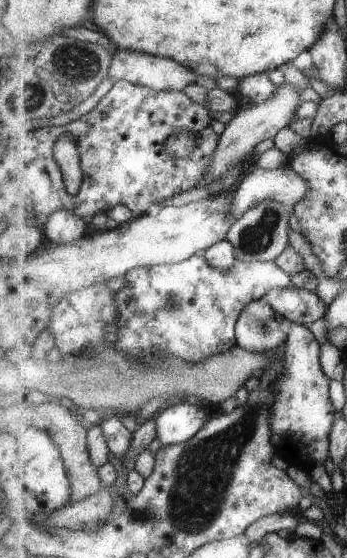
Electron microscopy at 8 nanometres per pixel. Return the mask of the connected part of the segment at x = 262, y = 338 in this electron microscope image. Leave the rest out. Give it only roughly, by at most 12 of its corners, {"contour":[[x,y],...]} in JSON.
{"contour":[[266,299],[252,301],[236,325],[237,344],[279,351],[287,337]]}

